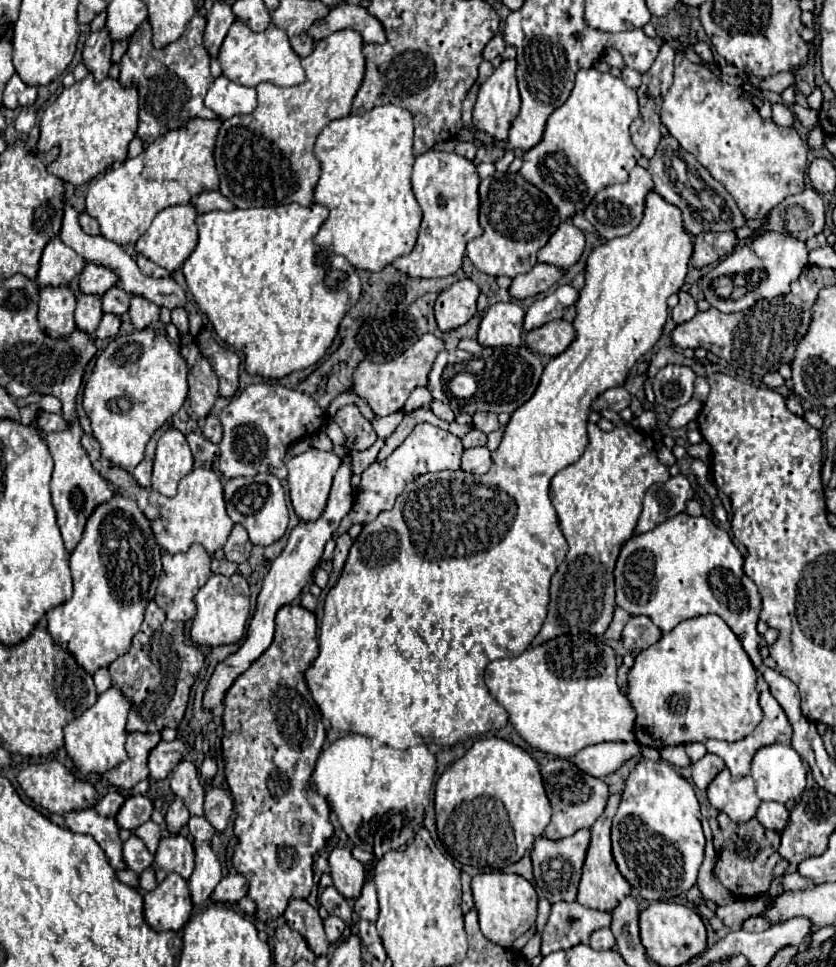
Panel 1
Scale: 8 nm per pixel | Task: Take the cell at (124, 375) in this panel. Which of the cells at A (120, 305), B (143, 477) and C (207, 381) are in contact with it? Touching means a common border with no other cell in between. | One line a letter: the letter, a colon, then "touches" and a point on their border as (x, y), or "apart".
A: apart
B: touches (146, 446)
C: touches (187, 373)

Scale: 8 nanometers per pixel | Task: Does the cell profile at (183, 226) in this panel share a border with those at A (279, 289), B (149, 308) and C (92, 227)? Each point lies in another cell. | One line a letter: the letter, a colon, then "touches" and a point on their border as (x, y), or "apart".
A: touches (197, 241)
B: apart
C: apart

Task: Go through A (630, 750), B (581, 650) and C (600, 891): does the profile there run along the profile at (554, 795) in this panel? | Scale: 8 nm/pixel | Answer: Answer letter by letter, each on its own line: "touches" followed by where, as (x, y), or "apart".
A: touches (583, 771)
B: touches (561, 758)
C: touches (600, 814)

